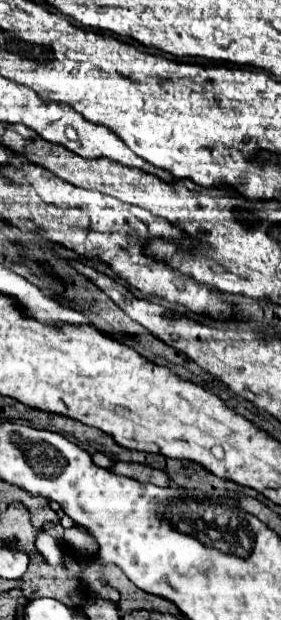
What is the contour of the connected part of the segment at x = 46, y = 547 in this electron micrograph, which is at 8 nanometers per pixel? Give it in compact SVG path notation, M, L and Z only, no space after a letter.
M41 531L38 535L36 548L44 559L52 566L62 566L62 550L57 541L49 534Z

